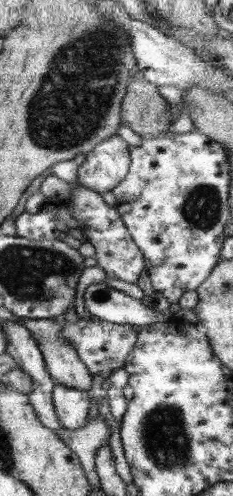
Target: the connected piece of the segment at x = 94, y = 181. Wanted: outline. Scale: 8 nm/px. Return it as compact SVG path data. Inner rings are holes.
M115 134L86 154L86 161L78 168L79 184L98 193L109 192L125 178L126 172L130 169L129 165L130 145L120 135Z

